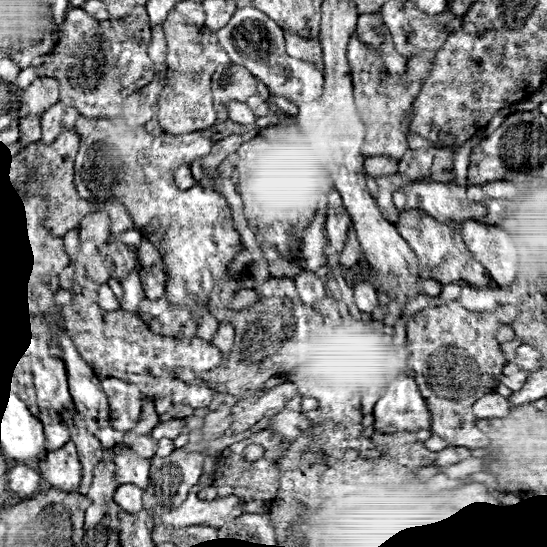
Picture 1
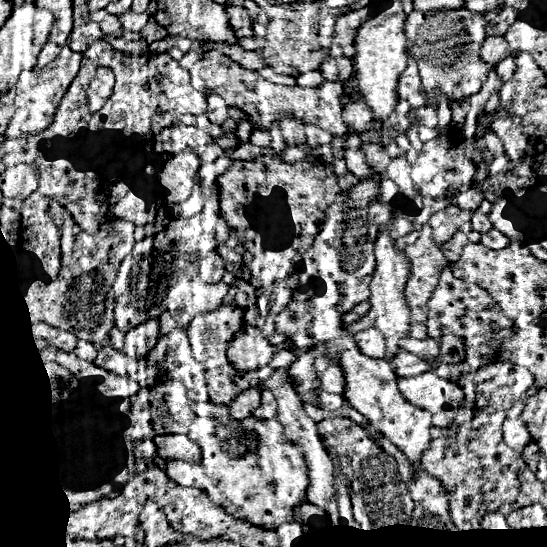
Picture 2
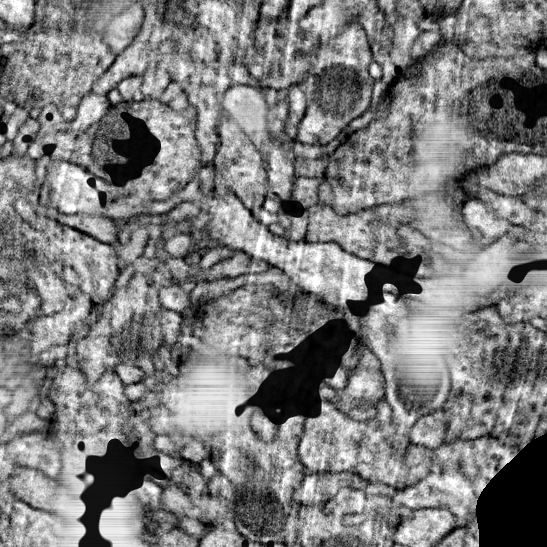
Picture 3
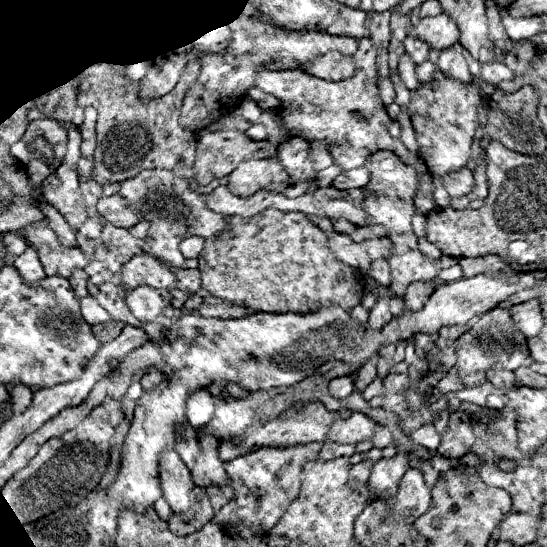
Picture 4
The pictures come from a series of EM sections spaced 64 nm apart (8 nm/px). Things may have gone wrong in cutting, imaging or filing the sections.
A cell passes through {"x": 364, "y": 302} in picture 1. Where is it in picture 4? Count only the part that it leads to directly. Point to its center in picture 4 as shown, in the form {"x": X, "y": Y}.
{"x": 417, "y": 295}

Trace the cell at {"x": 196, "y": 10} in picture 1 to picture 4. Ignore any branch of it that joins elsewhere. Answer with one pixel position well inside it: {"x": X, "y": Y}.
{"x": 78, "y": 281}

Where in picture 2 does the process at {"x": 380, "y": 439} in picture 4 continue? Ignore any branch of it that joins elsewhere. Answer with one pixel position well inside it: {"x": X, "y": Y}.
{"x": 470, "y": 198}

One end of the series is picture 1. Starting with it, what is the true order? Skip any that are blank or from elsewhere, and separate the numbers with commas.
1, 3, 2, 4

